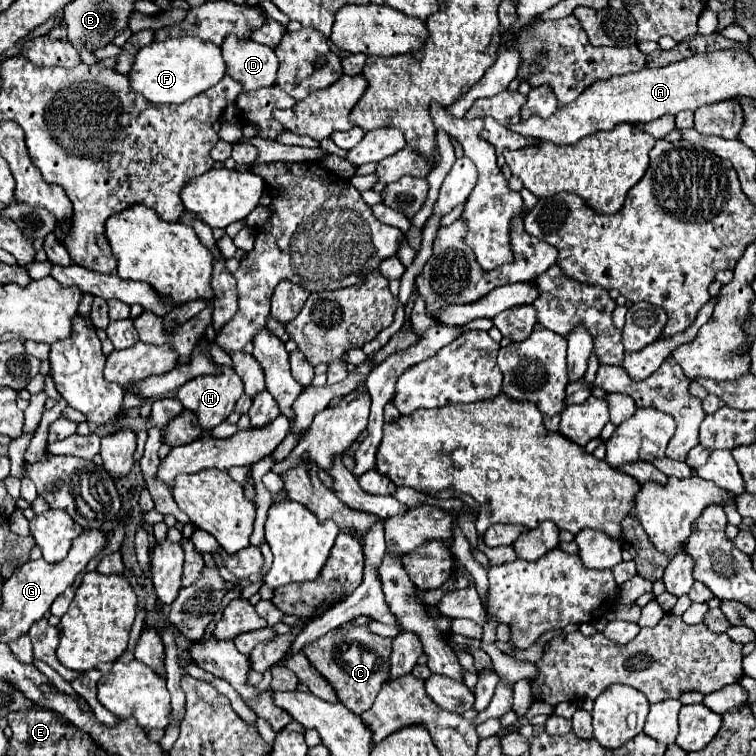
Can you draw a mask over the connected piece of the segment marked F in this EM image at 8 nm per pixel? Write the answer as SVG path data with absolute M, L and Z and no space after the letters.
M175 37L137 51L131 71L127 73L131 89L141 93L149 103L185 103L187 99L207 91L225 75L225 61L221 49L197 37Z

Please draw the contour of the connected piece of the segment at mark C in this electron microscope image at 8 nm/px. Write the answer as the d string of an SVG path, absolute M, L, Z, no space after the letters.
M347 623L329 631L317 641L307 643L303 647L303 655L333 687L337 687L335 691L339 693L339 697L343 697L343 705L353 713L361 715L365 709L369 709L381 685L389 679L391 645L393 645L393 639L379 637L371 633L365 625L355 627Z

